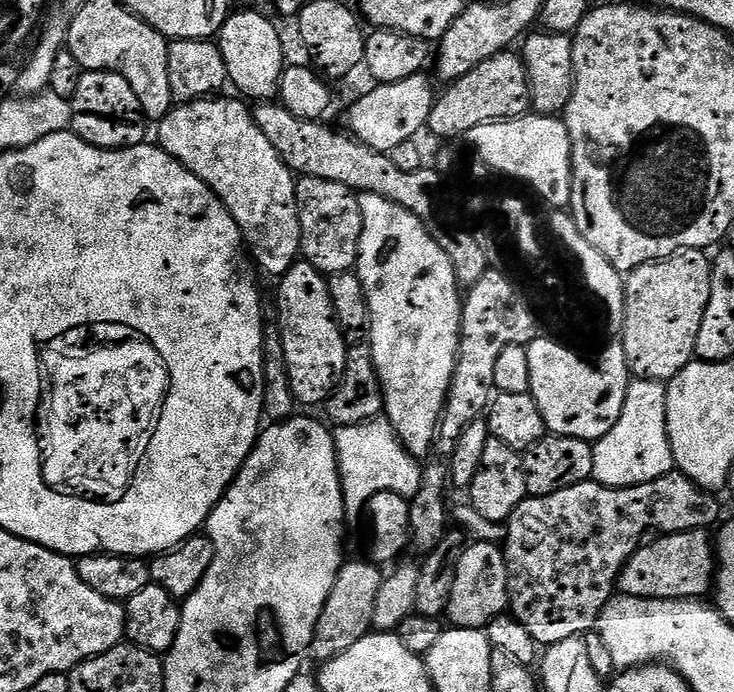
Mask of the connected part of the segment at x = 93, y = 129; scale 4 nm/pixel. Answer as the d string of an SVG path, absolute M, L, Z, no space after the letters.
M81 71L78 90L74 90L70 103L72 105L71 131L88 144L99 148L133 148L135 144L143 144L149 139L147 128L149 125L146 123L142 110L142 102L138 102L138 94L134 94L130 82L126 82L126 78L122 78L122 74Z

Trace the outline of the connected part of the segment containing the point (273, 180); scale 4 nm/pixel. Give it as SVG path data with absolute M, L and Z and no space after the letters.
M209 98L206 100L195 100L189 104L176 104L175 107L173 107L172 112L166 114L164 120L159 121L159 147L163 148L164 151L169 152L182 166L186 166L186 170L190 170L198 178L202 178L202 182L206 182L206 186L210 186L213 194L224 203L226 210L230 210L234 222L238 222L240 233L244 235L246 251L249 257L254 261L255 267L259 269L261 273L263 273L262 271L269 272L273 278L285 276L285 274L291 270L293 264L297 263L298 257L300 256L300 203L296 201L297 177L286 166L286 162L282 162L278 150L274 150L274 146L270 146L269 140L266 139L266 134L262 134L262 130L258 130L258 126L252 117L252 108L240 98L235 98L236 100L220 99L224 98Z

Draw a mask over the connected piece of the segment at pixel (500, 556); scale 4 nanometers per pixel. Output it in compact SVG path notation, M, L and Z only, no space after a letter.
M484 540L477 544L469 543L462 558L458 558L458 566L454 570L454 586L450 590L446 613L447 623L454 628L487 629L491 620L508 611L508 571L503 547L499 543L487 544Z

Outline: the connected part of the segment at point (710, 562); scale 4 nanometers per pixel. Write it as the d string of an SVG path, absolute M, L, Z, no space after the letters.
M707 531L674 532L660 534L653 544L645 543L636 549L624 564L618 581L625 596L637 596L643 600L700 600L713 591L716 579L716 553Z

